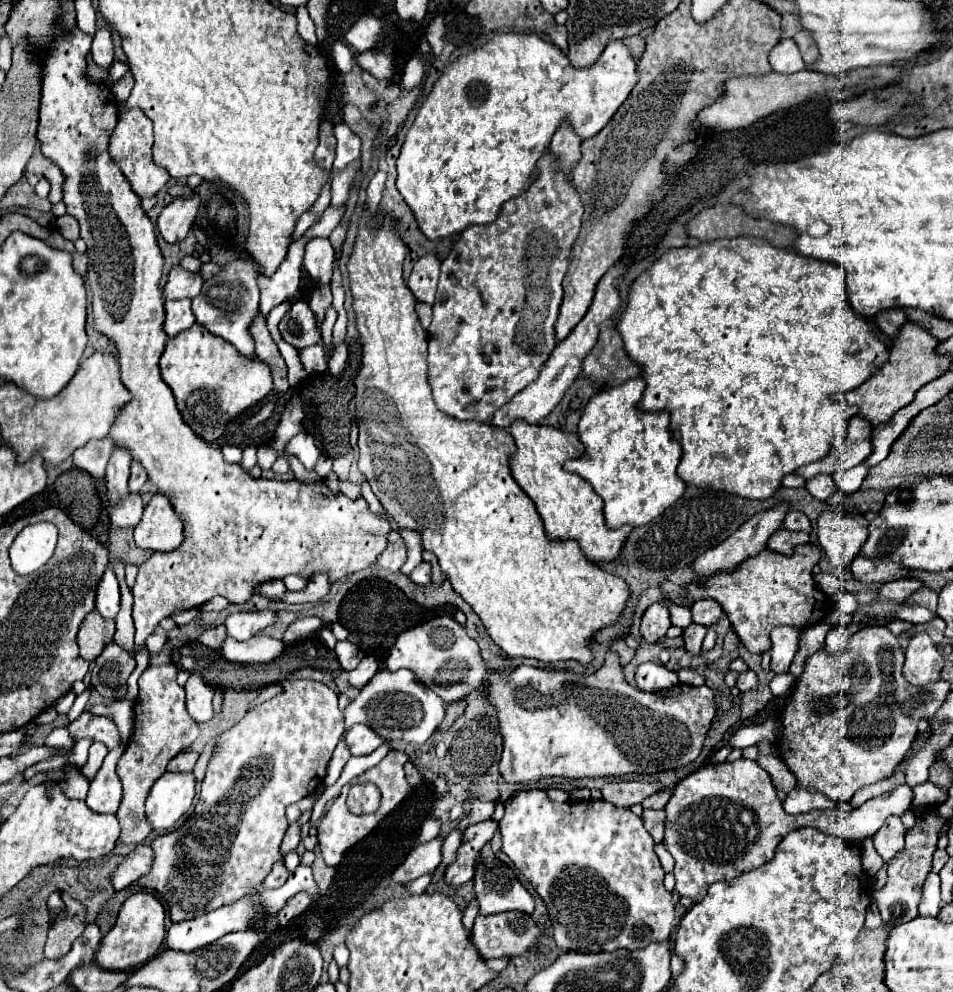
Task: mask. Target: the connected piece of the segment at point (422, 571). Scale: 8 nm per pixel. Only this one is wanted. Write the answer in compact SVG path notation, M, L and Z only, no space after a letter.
M420 563L414 571L412 571L412 575L410 575L410 579L414 581L414 583L418 583L418 585L430 585L432 583L432 569L430 569L430 563Z

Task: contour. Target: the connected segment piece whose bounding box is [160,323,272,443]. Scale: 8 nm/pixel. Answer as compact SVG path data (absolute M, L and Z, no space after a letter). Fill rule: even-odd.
M198 323L168 339L160 357L160 373L176 397L184 423L206 443L218 441L232 419L258 405L272 391L270 369L260 359L244 359L230 343L210 335Z

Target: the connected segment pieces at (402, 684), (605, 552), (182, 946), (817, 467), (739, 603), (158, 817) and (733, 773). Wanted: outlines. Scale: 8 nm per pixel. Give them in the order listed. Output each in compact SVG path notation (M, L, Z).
M398 669L394 673L378 671L374 675L374 679L362 687L362 691L358 693L356 699L362 699L362 723L364 725L372 727L378 735L382 735L388 741L404 739L404 741L416 743L416 745L422 745L438 729L438 725L444 719L444 711L446 711L446 701L442 701L432 689L428 689L420 679L416 679L412 671L406 671L406 669Z
M514 421L508 431L518 447L518 451L510 459L512 475L536 503L536 509L546 527L546 537L550 541L578 541L584 555L596 565L604 561L622 561L622 547L632 533L632 527L608 529L606 521L602 519L602 499L594 493L590 483L576 473L564 471L566 461L584 455L580 439L574 433L544 425L528 425L522 421Z
M298 865L296 871L288 877L288 881L278 887L278 889L264 889L264 891L258 891L254 895L246 895L242 897L240 901L232 903L232 905L224 905L220 909L214 909L202 917L196 917L196 919L186 919L182 923L172 923L168 927L168 935L166 935L166 947L170 949L178 949L178 951L194 951L194 949L200 949L200 947L206 947L210 945L212 941L220 939L222 935L226 933L232 933L232 931L246 931L256 919L266 919L270 915L276 915L290 897L294 897L296 893L300 891L308 891L312 897L318 895L318 887L312 879L312 869L308 865Z
M854 417L850 421L850 429L848 429L846 437L834 439L832 449L824 459L800 467L798 473L806 479L812 479L818 473L832 475L836 471L846 471L850 467L864 463L872 451L870 433L872 433L872 425L868 421L864 421L862 417Z
M800 545L796 547L796 553L792 557L786 555L776 555L772 551L762 551L752 559L746 559L738 571L732 573L724 573L724 575L712 575L704 585L690 585L686 589L686 597L692 601L698 599L714 599L722 605L724 613L728 615L732 627L736 629L740 641L744 643L744 647L750 653L766 653L770 651L772 643L770 643L770 631L774 627L780 625L788 625L788 627L796 627L796 629L806 629L808 625L816 625L822 619L826 619L826 615L834 609L834 599L828 597L826 593L822 593L812 577L812 569L820 559L820 549L816 545Z
M164 773L150 789L146 815L154 829L172 829L172 825L190 809L194 797L194 773Z
M738 759L732 763L726 761L726 763L704 765L698 771L690 773L684 781L680 781L672 789L672 797L664 807L664 811L666 811L664 847L676 861L676 867L674 867L676 891L682 897L690 897L692 901L702 901L712 883L738 877L746 871L752 871L752 869L768 863L774 857L774 851L776 851L778 843L784 839L784 835L788 835L790 831L794 831L798 827L814 827L828 835L846 839L850 843L860 843L862 839L872 837L882 827L882 823L886 823L886 819L890 815L900 817L902 813L906 813L912 805L912 799L914 799L912 787L902 783L902 785L896 785L892 791L866 801L862 807L854 809L852 813L844 813L840 809L818 809L818 811L810 811L810 813L802 813L802 815L788 815L782 809L780 799L776 797L776 789L772 785L770 775L760 765L756 765L756 761Z

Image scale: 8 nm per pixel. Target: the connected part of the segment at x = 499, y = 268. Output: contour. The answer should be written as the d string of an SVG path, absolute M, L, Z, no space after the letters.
M548 151L540 161L538 161L538 179L532 183L532 187L506 201L498 219L488 223L488 225L470 225L462 231L458 243L452 247L450 255L442 261L442 273L440 273L440 281L438 281L438 293L436 293L436 303L434 303L434 317L428 329L428 379L430 379L430 387L432 387L432 395L436 405L448 413L454 415L460 421L480 421L480 423L490 423L490 415L494 415L496 409L500 409L502 405L506 405L518 391L522 391L524 387L528 387L532 381L538 379L538 373L542 369L542 365L548 361L552 349L556 347L556 331L554 331L554 323L558 319L558 311L560 311L560 303L562 303L562 279L566 275L568 269L568 255L570 249L578 237L580 231L580 219L582 219L582 203L580 197L576 193L576 189L572 187L572 183L568 181L566 175L562 173L554 173L556 169L556 161L554 155Z

